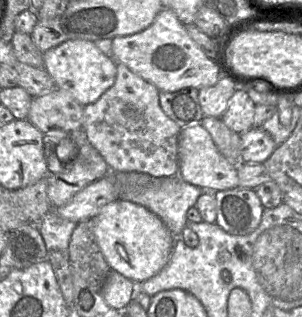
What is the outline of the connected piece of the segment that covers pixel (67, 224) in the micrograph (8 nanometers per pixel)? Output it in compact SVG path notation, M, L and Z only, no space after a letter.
M51 209L38 223L48 251L63 251L68 254L69 242L76 223L60 217Z

